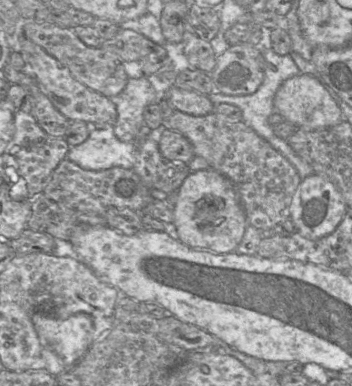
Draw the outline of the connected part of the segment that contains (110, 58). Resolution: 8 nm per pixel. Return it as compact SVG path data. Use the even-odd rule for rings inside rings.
M26 21L24 37L58 60L77 81L106 97L114 97L121 93L128 82L129 77L125 72L123 61L116 54L101 47L87 46L73 33L72 29L61 28L50 21Z

